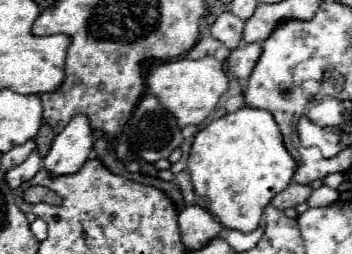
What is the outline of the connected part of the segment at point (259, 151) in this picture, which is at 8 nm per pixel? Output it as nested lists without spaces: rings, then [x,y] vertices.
[[[240,108],[212,120],[194,138],[188,172],[200,204],[226,228],[254,232],[266,206],[284,190],[296,172],[296,162],[282,142],[282,134],[266,110]]]

